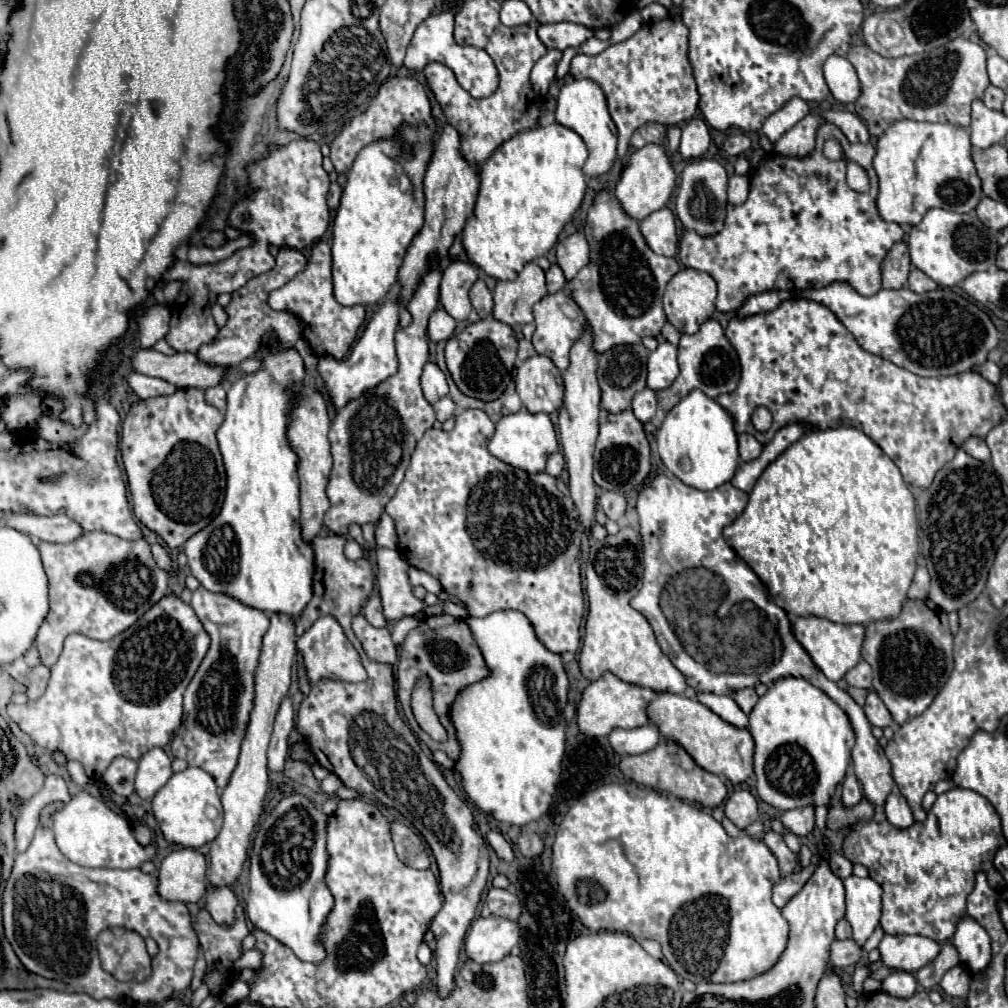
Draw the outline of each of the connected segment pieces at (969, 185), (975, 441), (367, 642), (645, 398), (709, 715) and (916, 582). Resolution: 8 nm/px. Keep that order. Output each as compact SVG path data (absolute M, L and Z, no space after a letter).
M899 120L887 128L877 140L877 154L873 158L873 168L879 178L879 198L877 208L885 222L897 224L919 224L927 210L943 208L951 212L971 212L979 204L981 180L977 176L973 158L971 158L971 140L969 128L955 126L951 122L917 122L917 120Z
M969 438L961 448L963 448L967 454L971 454L973 458L981 460L981 462L989 462L989 458L991 458L989 448L987 448L987 444L985 444L983 438Z
M357 614L353 618L353 632L371 660L387 664L397 662L397 646L393 644L391 632L387 628L375 628L365 620L363 614Z
M649 388L641 390L633 398L633 412L635 412L637 420L643 424L655 416L655 406L657 406L657 398L655 398L655 392Z
M663 692L649 706L649 718L659 726L663 740L679 742L693 760L713 774L727 776L733 784L747 782L753 774L753 738L747 728L737 728L721 720L715 712L703 706L699 700L685 698L681 694Z
M919 566L913 578L913 584L909 588L909 598L917 598L917 600L925 600L929 592L929 574L925 566Z

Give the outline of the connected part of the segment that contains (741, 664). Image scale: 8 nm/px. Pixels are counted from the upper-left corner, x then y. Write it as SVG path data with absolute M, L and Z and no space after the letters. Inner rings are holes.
M665 474L655 476L645 486L645 490L641 490L637 498L637 506L635 506L639 514L639 534L643 538L644 572L642 588L639 594L631 600L631 606L639 610L651 622L655 636L661 644L661 650L683 672L683 676L687 678L687 684L695 692L725 694L725 688L735 692L741 688L755 688L757 684L769 686L775 680L785 678L789 674L801 676L809 680L813 686L821 688L849 716L851 726L855 730L855 738L857 738L851 750L853 772L859 778L865 796L871 798L875 806L883 806L883 798L887 798L895 782L891 774L891 764L887 756L883 754L883 748L879 746L877 738L871 734L871 724L863 708L835 682L827 680L827 676L813 664L811 656L793 636L787 614L769 600L767 590L761 584L761 580L735 554L735 550L729 548L729 544L723 538L723 528L731 524L745 510L747 498L749 496L745 492L733 488L729 482L711 492L703 492L703 490L683 484L675 476L665 476Z

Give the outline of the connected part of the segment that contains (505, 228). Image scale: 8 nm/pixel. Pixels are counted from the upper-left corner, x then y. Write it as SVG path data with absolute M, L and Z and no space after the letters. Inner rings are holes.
M557 122L541 124L505 140L479 168L479 196L473 218L467 218L463 228L463 246L471 262L485 274L497 280L515 280L519 270L531 260L545 256L557 242L559 232L573 218L585 196L583 164L587 160L587 146L583 138Z

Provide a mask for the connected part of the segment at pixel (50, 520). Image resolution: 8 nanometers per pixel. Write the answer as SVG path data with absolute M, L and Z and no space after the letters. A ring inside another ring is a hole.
M65 512L55 516L35 516L35 514L15 514L9 516L5 522L9 528L15 528L33 540L45 542L73 542L83 534L81 526L71 520Z

